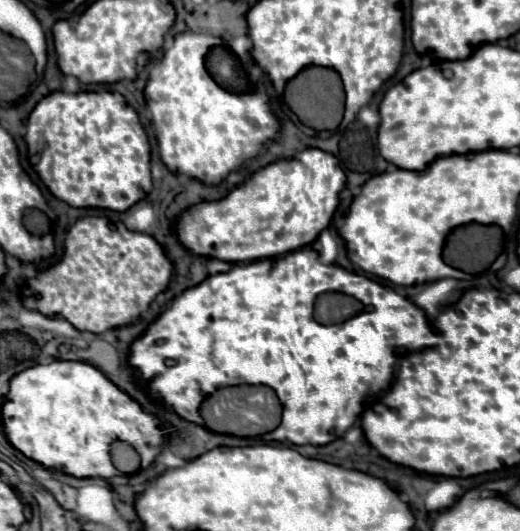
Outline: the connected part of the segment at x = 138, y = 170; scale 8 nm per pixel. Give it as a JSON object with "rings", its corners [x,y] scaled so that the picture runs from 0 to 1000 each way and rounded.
{"rings":[[[106,171],[90,183],[83,183],[67,205],[60,209],[56,224],[52,224],[52,254],[48,254],[48,269],[52,269],[52,284],[56,284],[56,303],[63,311],[63,322],[75,330],[75,337],[90,348],[90,356],[117,379],[133,382],[137,390],[183,390],[183,394],[213,394],[213,397],[244,397],[252,386],[260,386],[263,379],[271,379],[287,360],[290,360],[290,322],[287,322],[287,266],[283,254],[267,232],[263,213],[256,209],[256,202],[244,198],[244,190],[237,186],[237,179],[215,171],[152,171],[148,175],[121,175],[121,171]]]}

